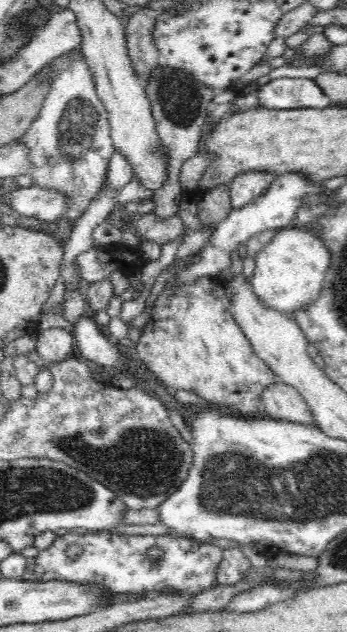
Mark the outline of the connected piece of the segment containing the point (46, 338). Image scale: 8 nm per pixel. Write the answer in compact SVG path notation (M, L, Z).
M53 327L37 333L36 351L42 359L50 363L63 361L74 346L74 338L70 330Z

